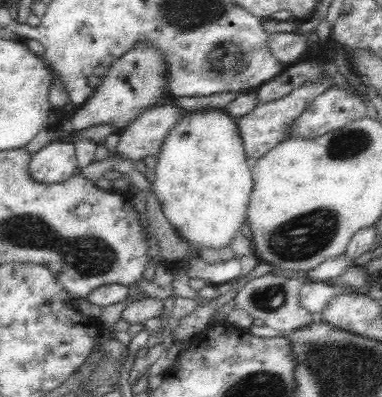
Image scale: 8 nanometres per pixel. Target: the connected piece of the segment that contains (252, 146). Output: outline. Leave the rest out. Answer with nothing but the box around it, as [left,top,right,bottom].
[234,76,333,165]

